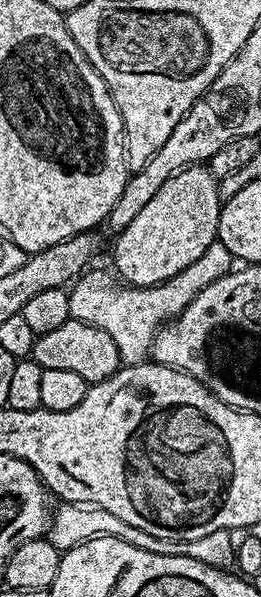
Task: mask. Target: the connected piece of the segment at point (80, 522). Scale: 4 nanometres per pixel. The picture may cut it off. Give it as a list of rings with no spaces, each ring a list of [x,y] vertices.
[[[68,504],[58,505],[60,508],[53,512],[53,519],[45,533],[51,545],[67,544],[69,547],[77,546],[95,536],[112,536],[121,538],[121,542],[129,542],[129,546],[137,546],[137,550],[149,550],[149,554],[169,554],[173,558],[193,558],[193,562],[201,562],[205,566],[213,566],[224,570],[236,567],[235,552],[237,540],[228,530],[213,530],[213,534],[205,534],[205,538],[192,540],[166,540],[153,538],[153,534],[145,534],[145,530],[137,530],[137,526],[129,526],[129,522],[121,522],[117,514],[109,514],[109,510],[96,508],[94,504]]]

